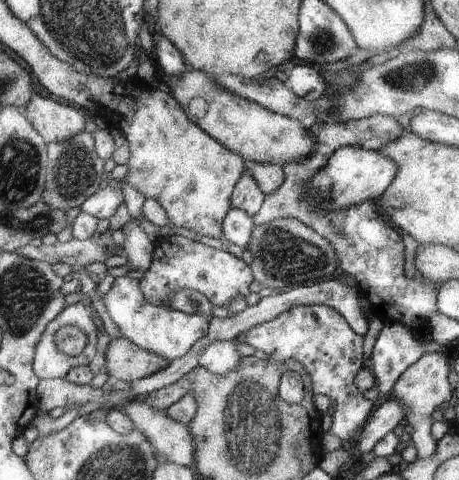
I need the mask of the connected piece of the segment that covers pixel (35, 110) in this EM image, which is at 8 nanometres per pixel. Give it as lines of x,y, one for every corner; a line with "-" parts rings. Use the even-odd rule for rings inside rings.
34,94
26,104
24,112
33,128
48,142
66,142
86,128
84,112
60,104
56,100

